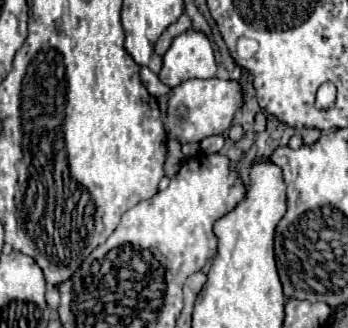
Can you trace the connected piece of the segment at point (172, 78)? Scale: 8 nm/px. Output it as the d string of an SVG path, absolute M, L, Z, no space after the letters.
M185 31L177 35L163 55L163 69L159 79L177 87L189 79L211 79L217 75L217 61L213 53L213 45L203 31Z

